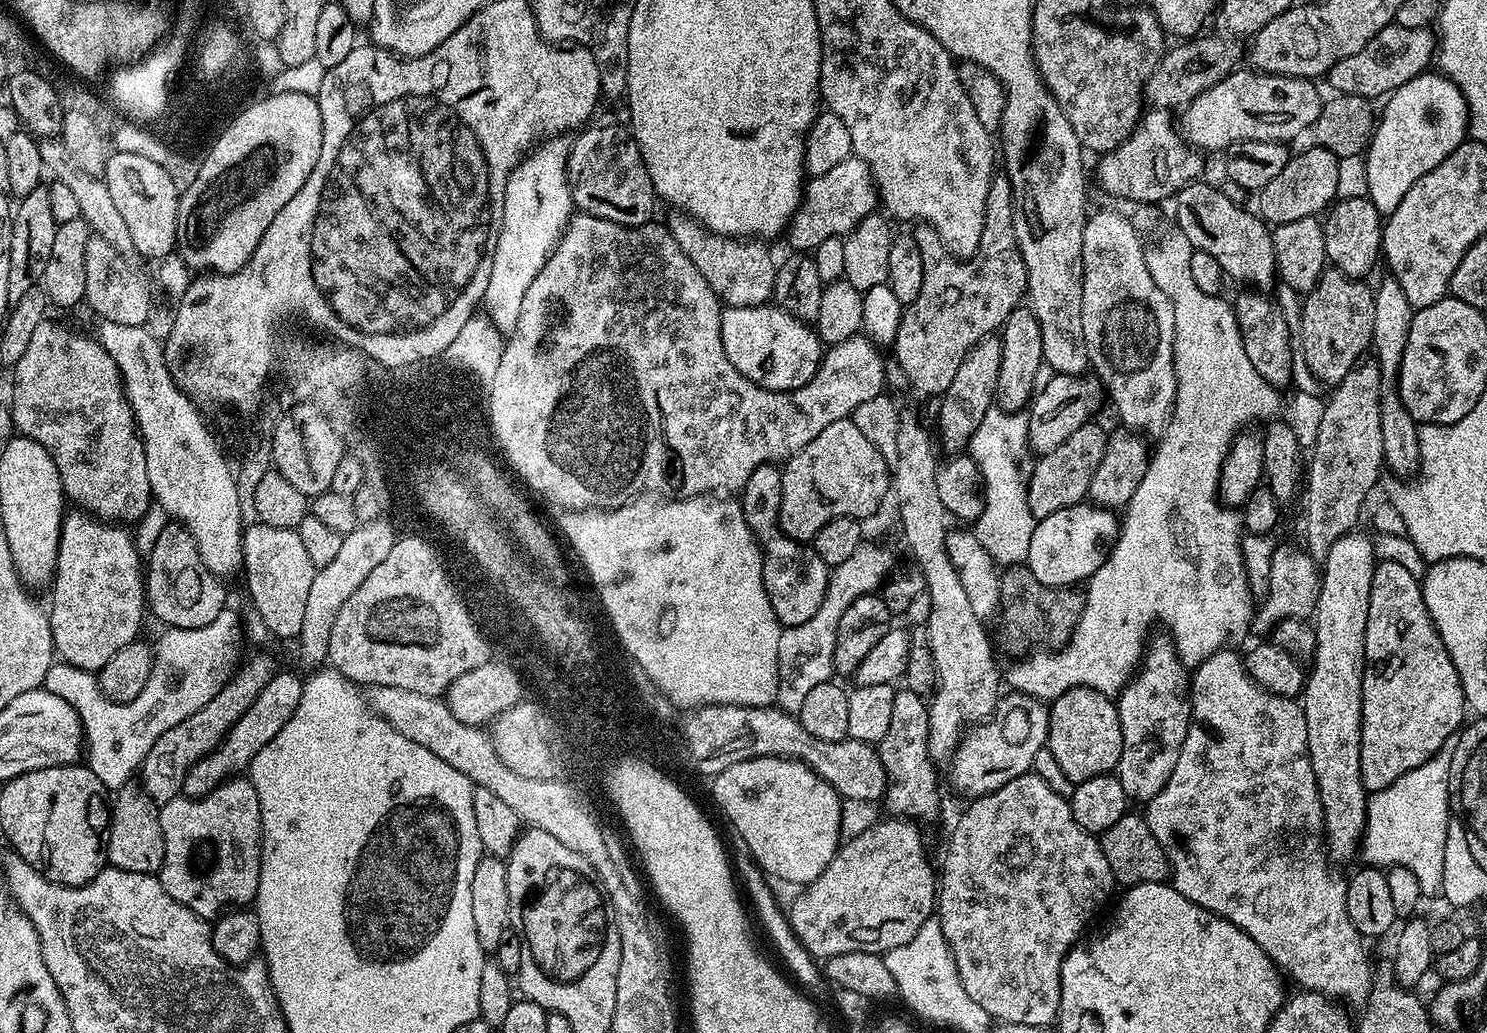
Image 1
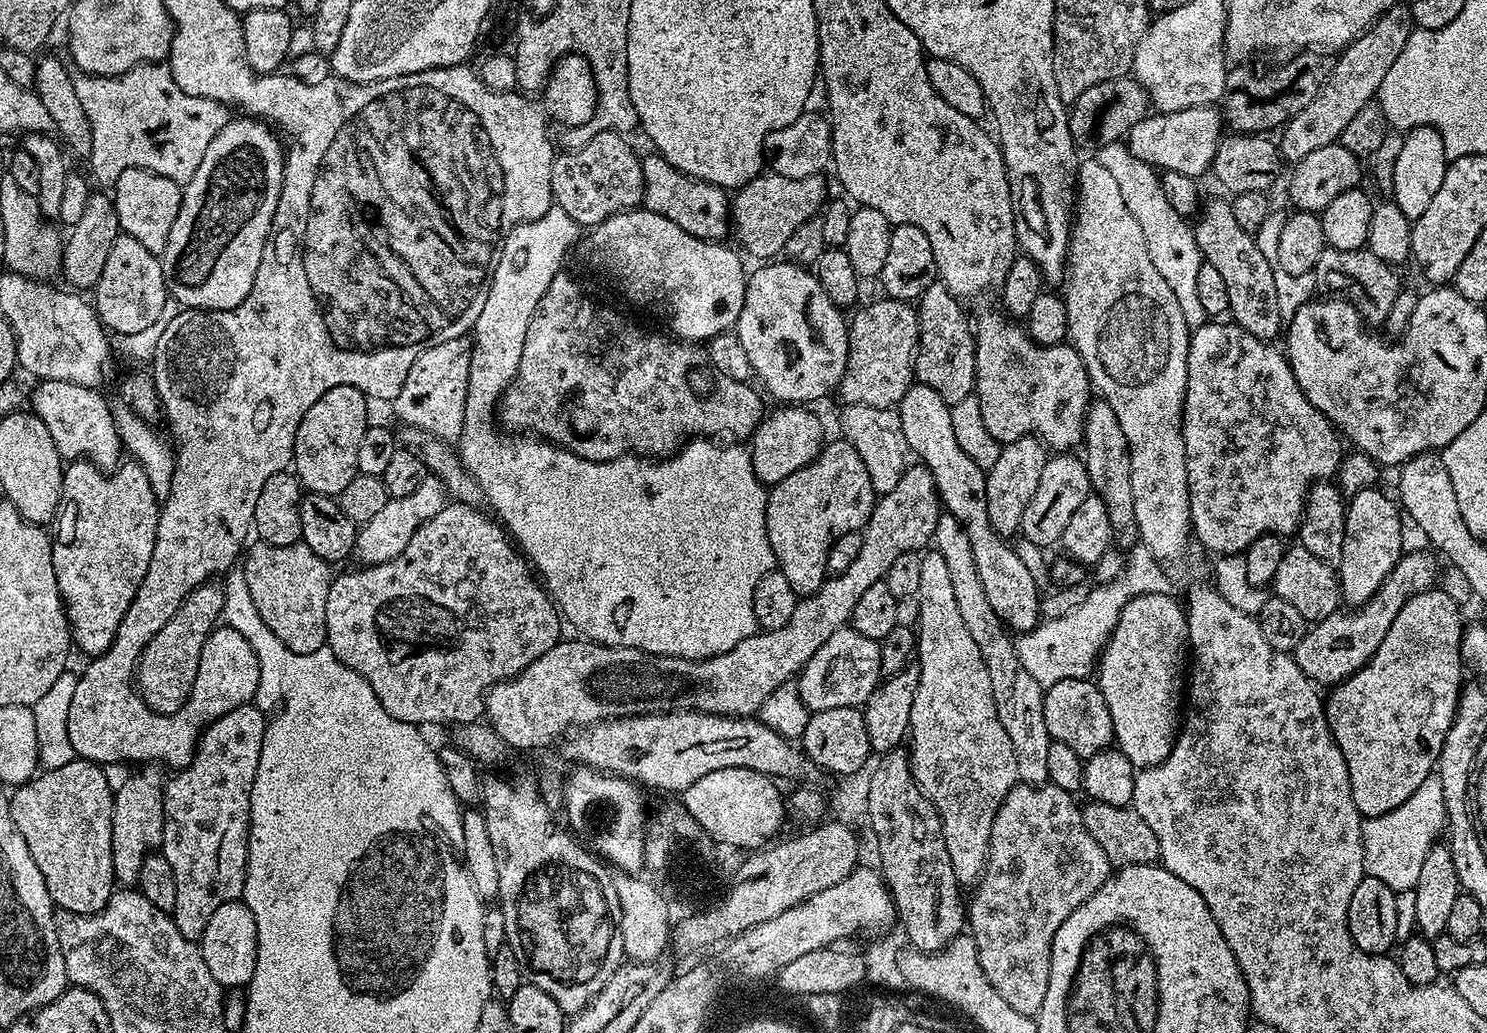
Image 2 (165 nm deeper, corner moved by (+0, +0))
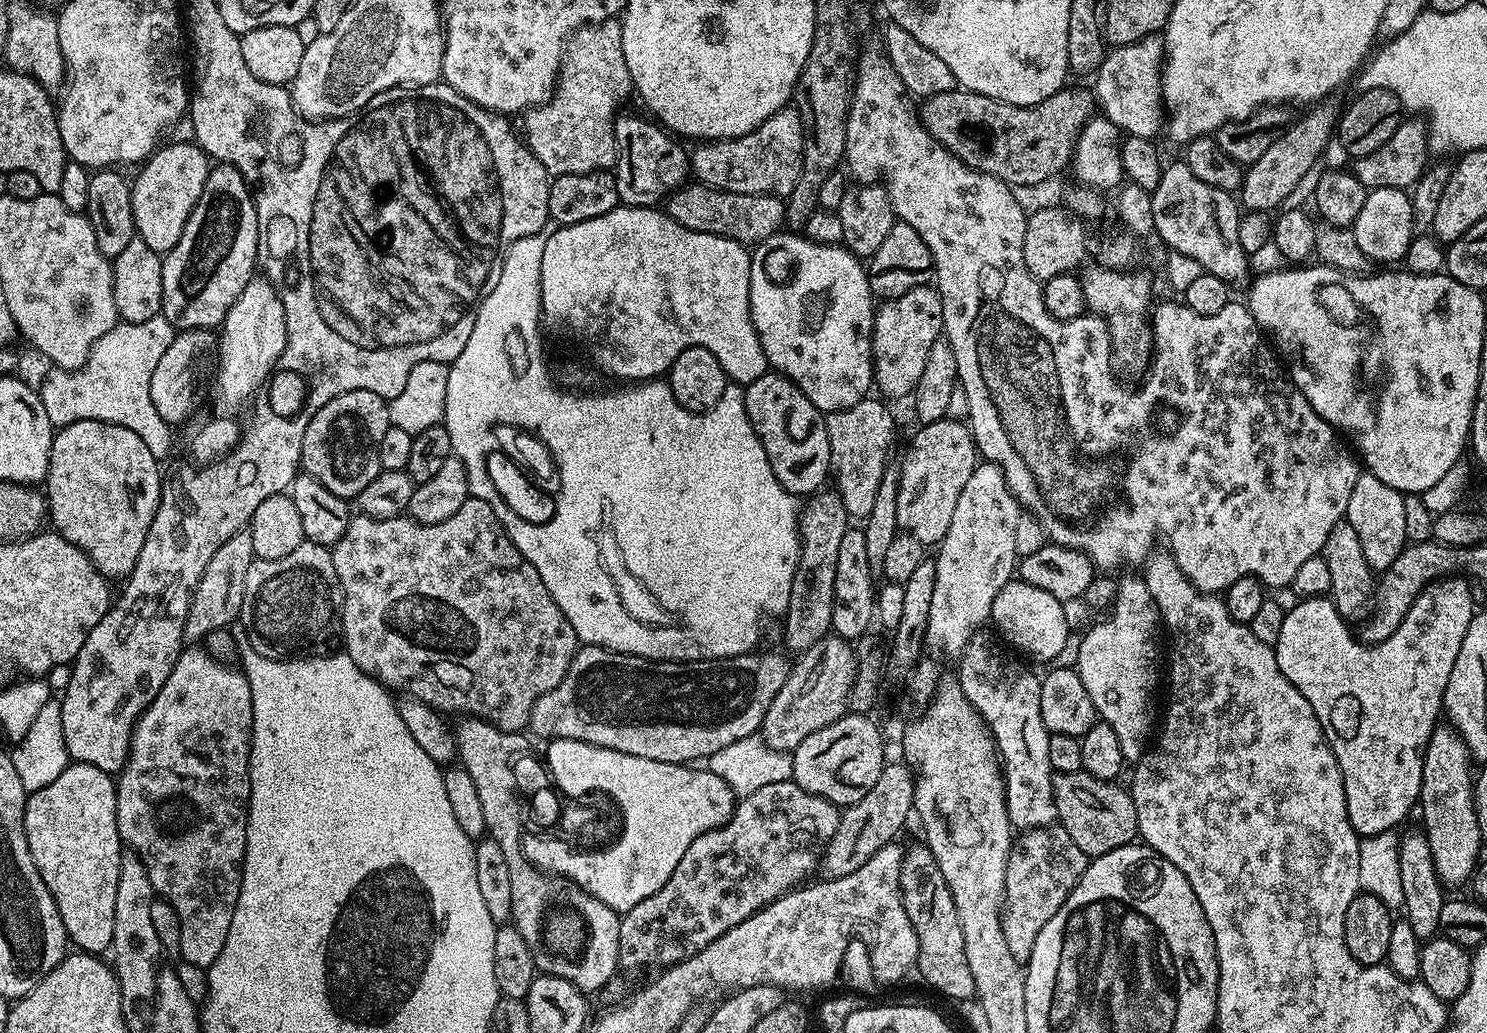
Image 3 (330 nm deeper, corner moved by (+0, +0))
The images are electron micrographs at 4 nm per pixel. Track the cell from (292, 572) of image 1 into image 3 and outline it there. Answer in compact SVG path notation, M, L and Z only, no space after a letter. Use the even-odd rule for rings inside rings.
M305 540L298 550L286 554L286 558L252 561L246 573L246 598L242 598L239 623L244 624L244 632L248 635L247 647L258 650L258 654L271 660L327 656L341 647L343 609L344 595L334 570L331 551L325 545Z

